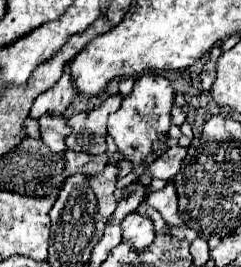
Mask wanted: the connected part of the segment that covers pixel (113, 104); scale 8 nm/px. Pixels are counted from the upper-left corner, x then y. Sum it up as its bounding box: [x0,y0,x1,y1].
[66,94,122,154]

